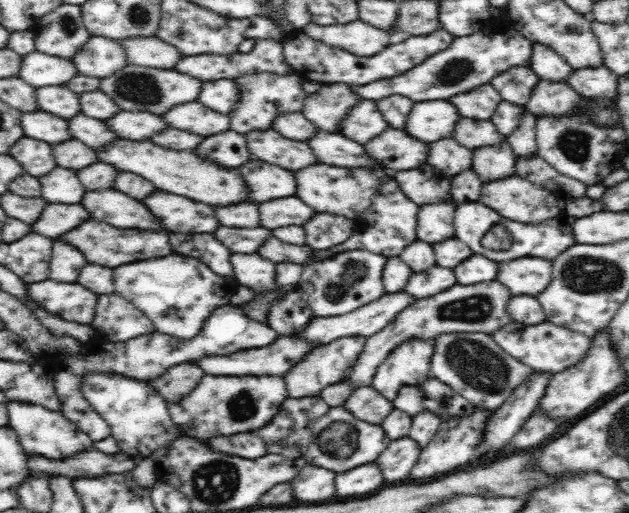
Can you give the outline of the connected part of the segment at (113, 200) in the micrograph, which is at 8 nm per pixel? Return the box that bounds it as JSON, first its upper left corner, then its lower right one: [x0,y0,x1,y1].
[80,190,162,230]

